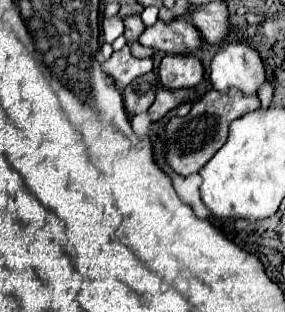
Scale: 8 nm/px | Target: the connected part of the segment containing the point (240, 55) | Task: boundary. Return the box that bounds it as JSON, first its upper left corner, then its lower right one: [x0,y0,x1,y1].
[211,43,265,93]

